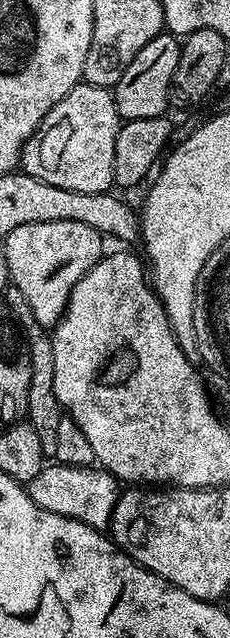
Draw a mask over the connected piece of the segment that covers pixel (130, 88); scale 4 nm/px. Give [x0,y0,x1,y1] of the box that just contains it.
[111,34,181,121]

